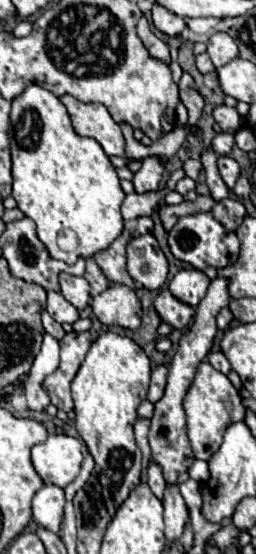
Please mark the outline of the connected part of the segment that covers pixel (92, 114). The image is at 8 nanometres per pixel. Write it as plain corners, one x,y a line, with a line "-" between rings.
62,95
60,101
64,103
72,127
78,135
96,139
106,155
124,155
124,135
120,131
120,125
114,123
104,105
82,103
72,95

